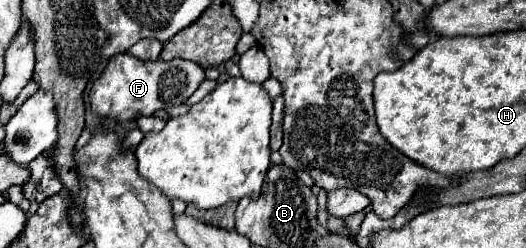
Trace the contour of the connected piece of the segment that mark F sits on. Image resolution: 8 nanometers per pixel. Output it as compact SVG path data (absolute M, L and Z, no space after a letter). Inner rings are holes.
M144 38L144 42L136 42L136 46L132 46L128 52L130 54L124 52L112 58L90 90L92 112L102 118L126 122L136 120L138 116L152 116L156 110L170 110L184 104L204 80L204 68L196 62L180 58L174 58L170 62L158 60L162 52L162 42L156 42L154 38ZM138 58L154 62L140 62Z

